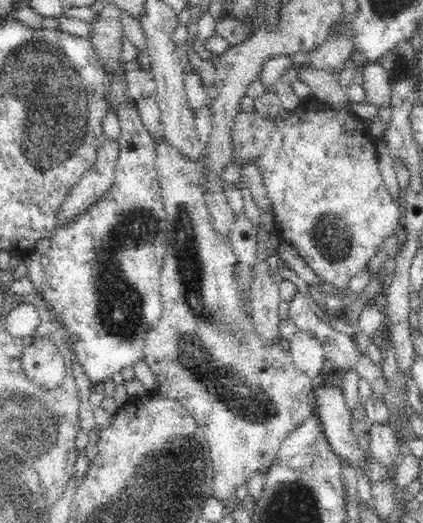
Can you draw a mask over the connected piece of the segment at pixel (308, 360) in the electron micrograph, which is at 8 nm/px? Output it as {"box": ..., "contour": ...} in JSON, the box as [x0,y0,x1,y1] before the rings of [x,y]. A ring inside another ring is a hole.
{"box":[289,331,324,384],"contour":[[[298,331],[290,340],[289,354],[293,365],[317,384],[324,375],[324,349],[322,343],[310,333]]]}

